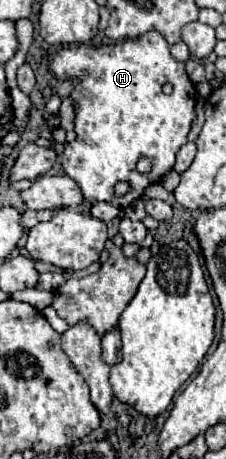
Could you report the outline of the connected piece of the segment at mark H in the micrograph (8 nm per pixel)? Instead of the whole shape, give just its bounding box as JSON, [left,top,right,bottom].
[51,31,197,209]

